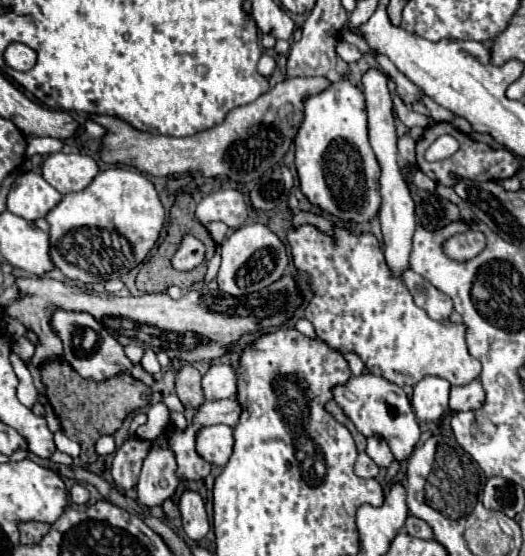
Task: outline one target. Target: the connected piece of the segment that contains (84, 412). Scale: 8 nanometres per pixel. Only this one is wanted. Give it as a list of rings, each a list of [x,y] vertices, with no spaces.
[[[61,357],[45,361],[39,367],[39,373],[41,373],[43,385],[47,387],[47,399],[61,423],[61,431],[69,439],[73,439],[81,445],[79,459],[83,463],[93,463],[97,459],[95,441],[101,435],[113,435],[131,411],[141,409],[141,407],[149,405],[149,401],[151,401],[151,387],[147,387],[139,379],[131,377],[129,373],[119,373],[105,381],[89,381],[89,379],[83,379]]]

